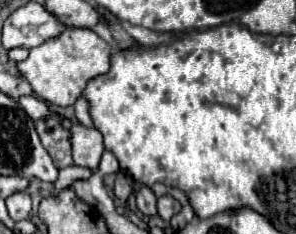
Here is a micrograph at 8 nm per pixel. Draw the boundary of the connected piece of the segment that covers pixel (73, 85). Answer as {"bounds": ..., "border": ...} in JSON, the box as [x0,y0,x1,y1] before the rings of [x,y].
{"bounds":[17,29,113,105],"border":[[[65,29],[57,39],[49,39],[39,47],[29,51],[29,57],[17,63],[19,73],[31,83],[37,97],[51,105],[75,105],[75,101],[83,95],[89,79],[97,75],[105,75],[111,67],[113,45],[103,41],[91,29]]]}

